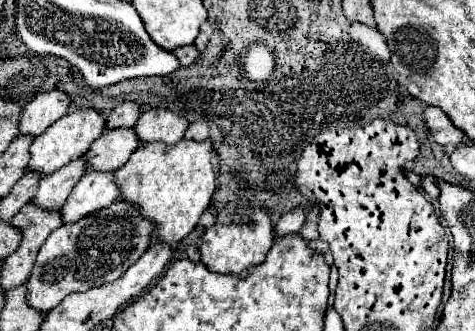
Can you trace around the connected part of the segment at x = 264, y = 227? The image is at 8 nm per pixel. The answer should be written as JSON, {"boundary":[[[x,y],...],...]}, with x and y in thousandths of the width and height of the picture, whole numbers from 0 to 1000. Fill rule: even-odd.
{"boundary":[[[488,601],[455,644],[455,674],[425,704],[425,795],[451,825],[509,825],[526,801],[547,801],[577,734],[577,674],[568,644],[522,601]]]}

